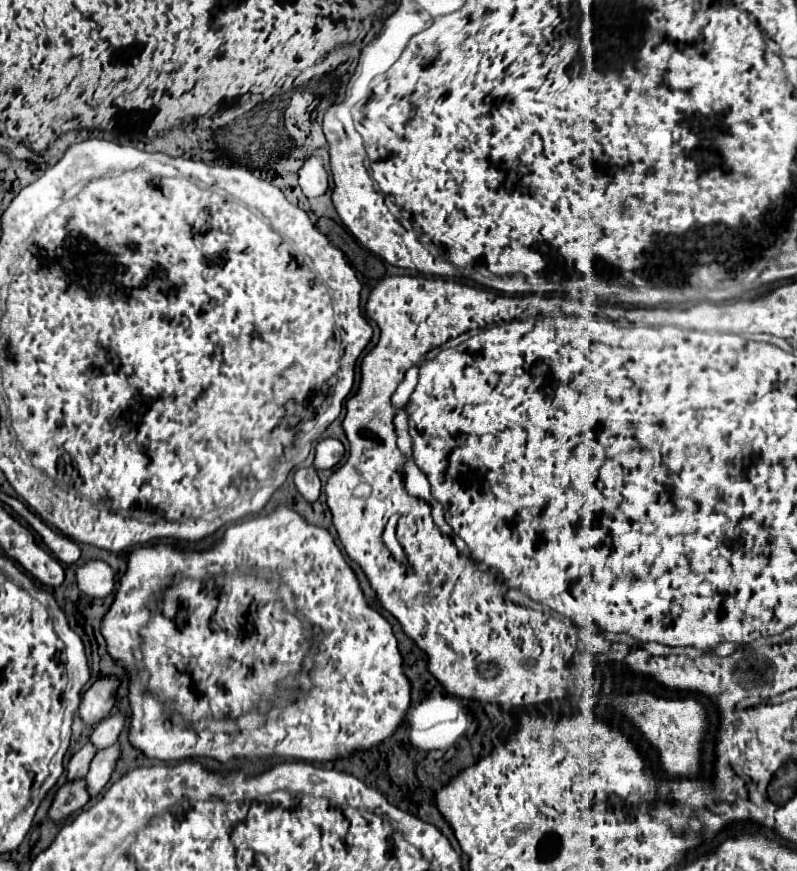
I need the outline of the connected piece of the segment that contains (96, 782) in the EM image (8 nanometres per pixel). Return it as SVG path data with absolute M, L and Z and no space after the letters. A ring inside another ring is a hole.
M111 747L111 751L99 751L89 767L89 773L85 775L87 781L87 793L89 797L97 797L101 793L101 789L105 787L105 783L109 781L111 773L113 773L113 765L119 759L119 747Z

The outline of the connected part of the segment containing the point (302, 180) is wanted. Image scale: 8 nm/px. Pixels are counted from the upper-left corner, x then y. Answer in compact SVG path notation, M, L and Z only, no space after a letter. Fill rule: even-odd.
M315 155L307 157L301 169L297 171L299 175L299 187L307 197L317 197L325 193L327 189L327 171L323 167L323 161Z

